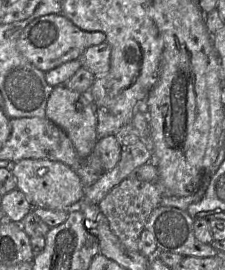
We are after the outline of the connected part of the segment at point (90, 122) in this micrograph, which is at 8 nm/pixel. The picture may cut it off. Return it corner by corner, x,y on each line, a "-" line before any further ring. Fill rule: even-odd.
64,85
53,87
47,100
46,118
59,126
67,134
81,160
85,160
92,153
99,137
96,132
96,108
88,93
81,94
70,90
-
77,102
82,104
82,109
76,108

